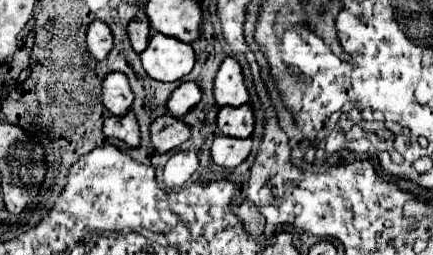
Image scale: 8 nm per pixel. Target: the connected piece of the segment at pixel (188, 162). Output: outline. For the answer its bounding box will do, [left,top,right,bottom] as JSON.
[164,152,200,188]

